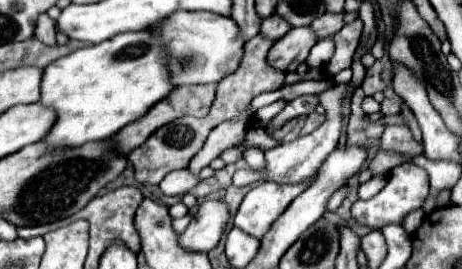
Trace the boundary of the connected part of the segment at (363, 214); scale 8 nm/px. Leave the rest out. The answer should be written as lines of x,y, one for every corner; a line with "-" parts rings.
403,163
395,169
391,169
389,177
387,177
387,185
371,199
367,201
361,201
357,199
351,207
351,215
353,219
359,223
359,225
365,225
365,227
371,227
371,229
383,229
385,225
389,223
397,223
401,225
403,219
415,211
415,209
421,209
425,199
429,195
429,177
427,177
427,171
413,165
413,163

